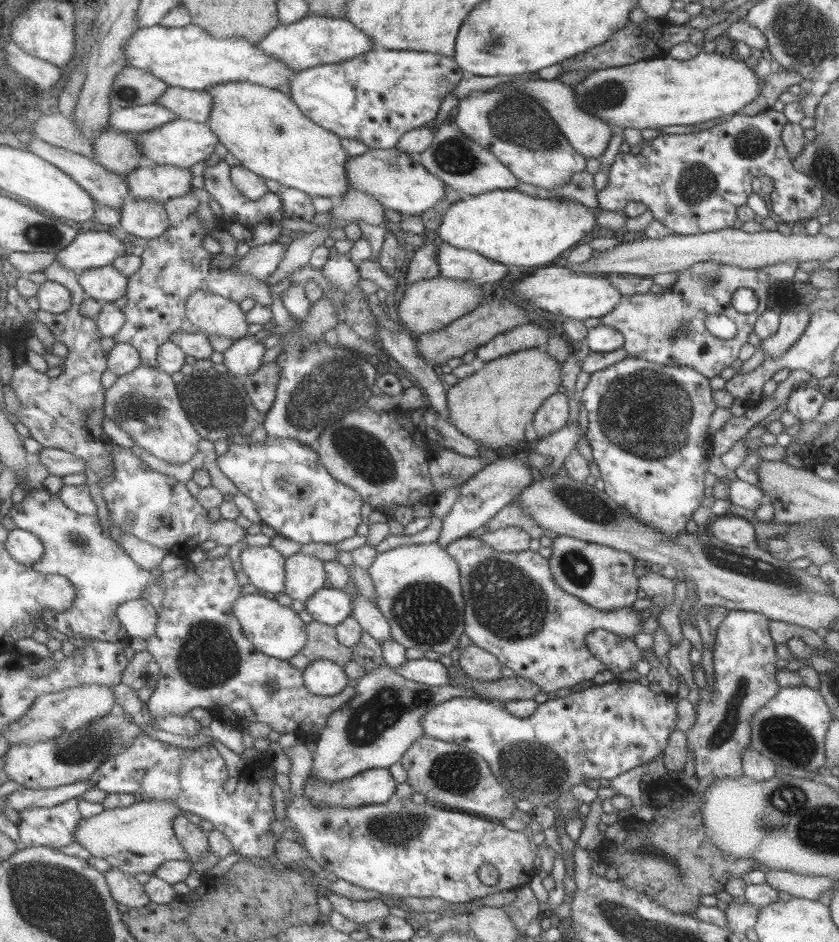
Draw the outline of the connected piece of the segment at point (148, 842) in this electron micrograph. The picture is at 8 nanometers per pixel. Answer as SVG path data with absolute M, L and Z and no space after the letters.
M139 799L123 808L105 809L91 818L83 817L74 832L75 842L80 843L96 858L104 859L110 867L127 874L153 876L168 861L189 861L189 854L176 835L174 820L182 810L168 800Z

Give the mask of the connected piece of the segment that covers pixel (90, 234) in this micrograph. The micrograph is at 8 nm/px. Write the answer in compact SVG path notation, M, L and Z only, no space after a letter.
M82 231L77 235L77 238L69 244L66 249L63 249L56 256L56 260L65 268L74 270L80 275L91 268L101 268L113 264L113 261L119 256L125 254L125 244L119 240L117 236L108 231Z

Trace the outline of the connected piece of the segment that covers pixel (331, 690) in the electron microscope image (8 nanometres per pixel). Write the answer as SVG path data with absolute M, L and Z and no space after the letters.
M331 660L311 662L304 670L307 688L321 696L335 696L349 686L346 669Z

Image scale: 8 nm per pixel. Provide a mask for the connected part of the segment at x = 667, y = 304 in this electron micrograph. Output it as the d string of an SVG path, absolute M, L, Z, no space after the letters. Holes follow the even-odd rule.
M698 262L679 271L676 281L667 293L635 293L622 295L621 302L599 318L601 325L607 325L623 335L623 350L627 357L648 360L665 367L688 367L707 379L720 374L737 358L742 344L752 331L756 318L767 304L767 288L778 281L791 281L797 262L780 262L757 270L739 268L715 262ZM706 274L716 276L712 283L706 281ZM737 288L749 288L758 298L758 305L751 314L739 313L729 300ZM710 314L721 314L736 324L733 338L722 339L709 334L706 318Z

